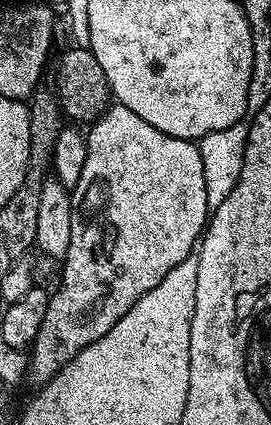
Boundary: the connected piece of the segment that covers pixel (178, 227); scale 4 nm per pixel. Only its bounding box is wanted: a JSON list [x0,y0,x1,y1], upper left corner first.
[25,103,209,386]

